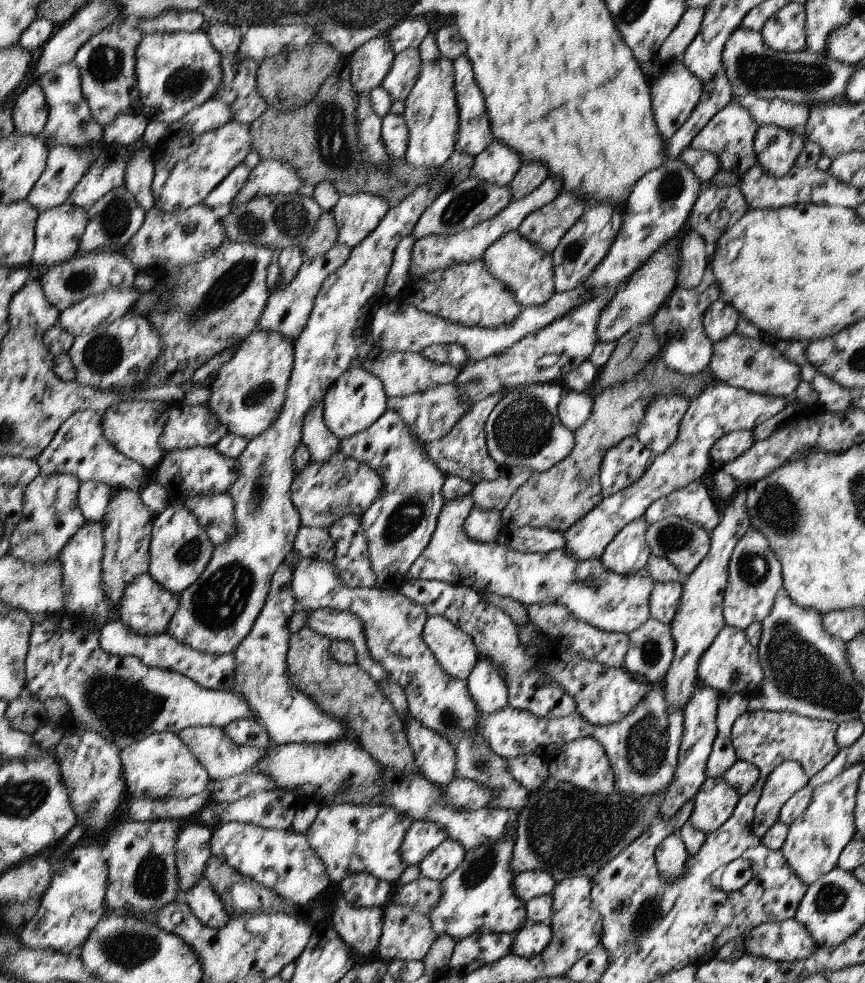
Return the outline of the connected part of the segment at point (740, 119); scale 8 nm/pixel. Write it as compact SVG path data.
M733 100L707 124L700 134L694 138L690 147L705 150L715 154L719 160L719 170L733 172L739 178L743 177L754 165L758 164L753 151L753 140L758 125L750 113Z

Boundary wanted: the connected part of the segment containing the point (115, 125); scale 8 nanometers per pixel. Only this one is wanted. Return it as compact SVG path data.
M143 113L123 114L115 118L113 123L108 123L105 130L105 140L107 146L118 145L128 147L142 138L147 124L150 122Z

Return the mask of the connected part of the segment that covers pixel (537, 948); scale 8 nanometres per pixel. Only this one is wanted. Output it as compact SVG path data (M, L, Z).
M548 923L524 926L515 934L511 950L516 956L532 958L543 952L551 938L552 929Z

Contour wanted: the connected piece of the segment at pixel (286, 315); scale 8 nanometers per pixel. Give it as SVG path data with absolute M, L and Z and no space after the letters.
M336 242L325 255L313 259L305 258L293 281L284 289L278 289L269 295L266 308L259 320L260 330L275 331L288 339L298 338L310 318L316 295L322 283L327 276L344 266L350 255L349 246Z

